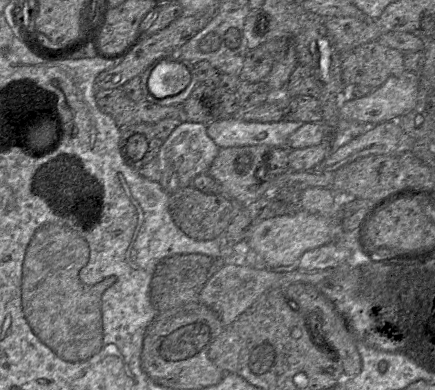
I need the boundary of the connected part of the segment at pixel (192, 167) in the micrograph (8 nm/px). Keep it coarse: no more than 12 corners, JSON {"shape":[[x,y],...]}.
{"shape":[[183,120],[157,159],[167,193],[207,173],[219,147],[207,123]]}

